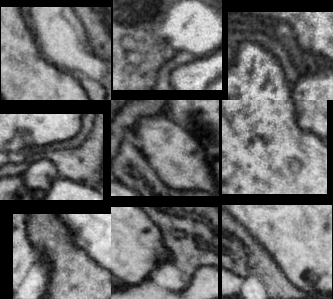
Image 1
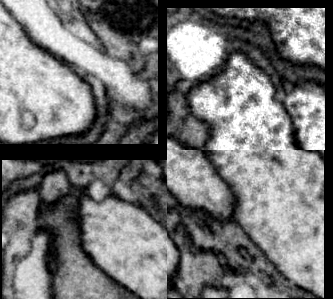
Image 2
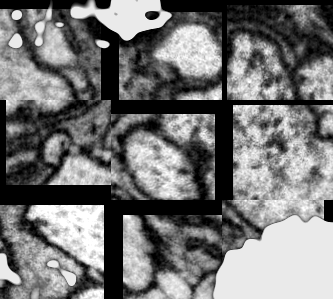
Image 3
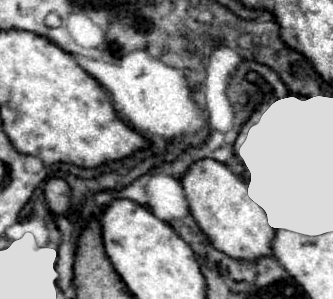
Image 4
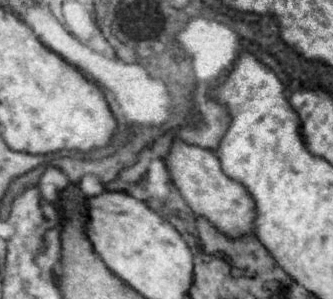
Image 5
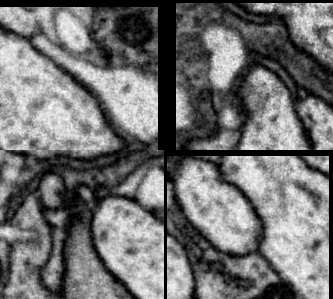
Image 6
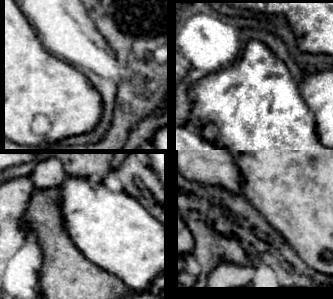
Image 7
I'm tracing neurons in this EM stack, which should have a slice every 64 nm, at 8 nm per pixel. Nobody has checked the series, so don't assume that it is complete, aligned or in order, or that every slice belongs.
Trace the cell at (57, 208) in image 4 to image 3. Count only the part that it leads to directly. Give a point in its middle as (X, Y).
(52, 150)

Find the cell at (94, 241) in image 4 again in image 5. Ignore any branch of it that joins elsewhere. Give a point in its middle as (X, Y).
(92, 293)

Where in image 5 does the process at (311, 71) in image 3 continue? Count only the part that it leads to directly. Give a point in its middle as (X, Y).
(322, 122)

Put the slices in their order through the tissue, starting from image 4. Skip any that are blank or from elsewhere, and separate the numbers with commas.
4, 6, 5, 2, 7, 1, 3

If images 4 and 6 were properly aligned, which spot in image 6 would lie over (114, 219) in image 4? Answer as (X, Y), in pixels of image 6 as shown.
(111, 219)

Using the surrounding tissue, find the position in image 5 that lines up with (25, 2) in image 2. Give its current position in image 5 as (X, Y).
(34, 8)

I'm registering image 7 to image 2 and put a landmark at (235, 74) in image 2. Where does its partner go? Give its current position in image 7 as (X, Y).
(253, 69)

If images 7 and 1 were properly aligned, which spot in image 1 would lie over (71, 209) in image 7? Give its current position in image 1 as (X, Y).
(88, 218)

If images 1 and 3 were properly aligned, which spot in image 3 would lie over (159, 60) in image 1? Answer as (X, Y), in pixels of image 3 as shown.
(170, 86)

